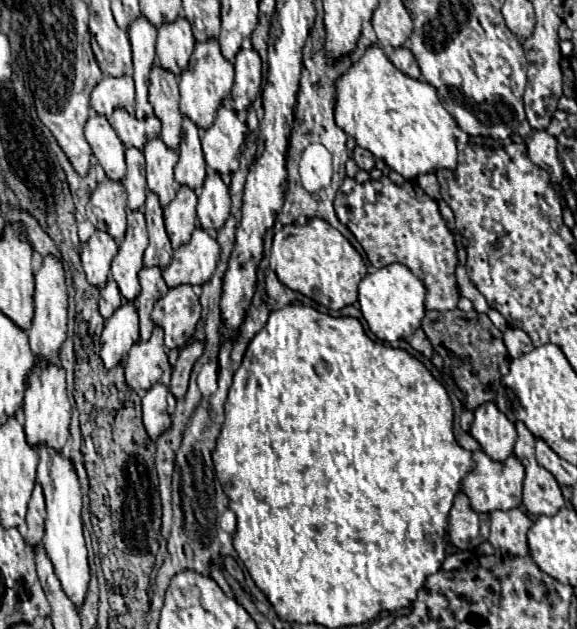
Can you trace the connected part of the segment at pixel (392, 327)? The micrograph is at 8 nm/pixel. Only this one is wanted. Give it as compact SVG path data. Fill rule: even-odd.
M401 263L387 265L383 269L377 269L375 273L369 273L359 283L359 305L361 313L371 329L371 333L387 343L407 339L417 331L421 325L421 319L425 315L425 287L423 283Z

